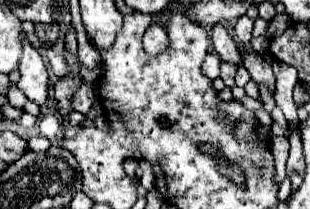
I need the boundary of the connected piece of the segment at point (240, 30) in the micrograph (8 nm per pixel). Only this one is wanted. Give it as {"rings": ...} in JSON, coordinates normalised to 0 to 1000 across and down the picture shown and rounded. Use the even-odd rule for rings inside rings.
{"rings":[[[777,77],[758,115],[758,163],[765,163],[765,191],[784,211],[784,220],[803,220],[810,201],[816,115],[823,96],[803,86],[803,77]]]}

